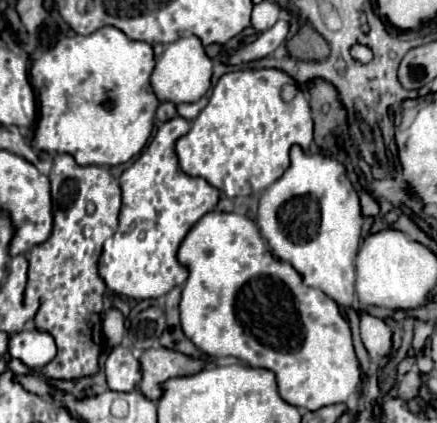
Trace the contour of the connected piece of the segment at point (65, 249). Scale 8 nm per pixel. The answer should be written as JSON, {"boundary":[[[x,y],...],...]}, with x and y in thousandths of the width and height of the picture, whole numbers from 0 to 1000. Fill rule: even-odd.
{"boundary":[[[135,364],[121,378],[121,397],[112,407],[117,426],[117,468],[121,468],[121,506],[126,506],[126,544],[117,563],[98,577],[80,582],[66,596],[66,686],[94,704],[94,728],[80,747],[80,775],[112,785],[130,809],[130,842],[112,856],[94,879],[112,894],[190,894],[217,884],[227,875],[227,837],[236,827],[236,695],[240,667],[222,643],[227,600],[236,591],[240,563],[254,563],[268,548],[272,530],[272,492],[277,492],[277,449],[268,426],[236,392],[181,392],[158,364]],[[199,482],[217,487],[213,506],[199,506]]]}

